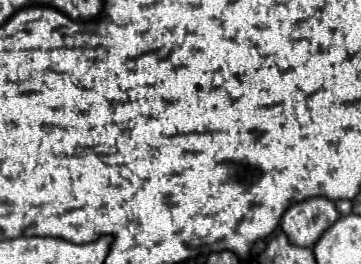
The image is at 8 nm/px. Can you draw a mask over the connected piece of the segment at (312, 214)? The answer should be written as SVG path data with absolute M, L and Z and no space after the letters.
M313 196L309 200L297 202L287 208L281 218L281 228L293 246L311 248L321 234L333 226L339 218L335 202L323 196Z

